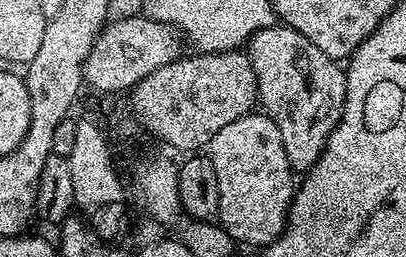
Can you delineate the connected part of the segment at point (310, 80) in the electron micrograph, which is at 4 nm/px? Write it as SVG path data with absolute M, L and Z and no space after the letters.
M275 23L272 28L262 28L249 37L245 51L257 82L259 91L257 100L262 111L281 130L281 142L285 142L285 154L289 158L292 169L296 173L306 173L307 169L314 166L317 158L323 153L329 134L339 124L345 102L345 90L347 89L347 77L344 69L336 61L327 57L317 46L309 42L307 38L297 30Z

